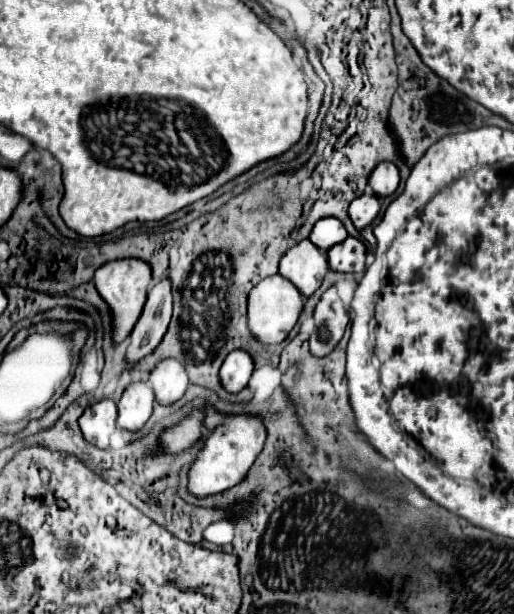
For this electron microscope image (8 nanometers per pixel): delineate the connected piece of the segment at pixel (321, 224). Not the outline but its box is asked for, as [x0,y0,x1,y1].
[309,217,347,251]

